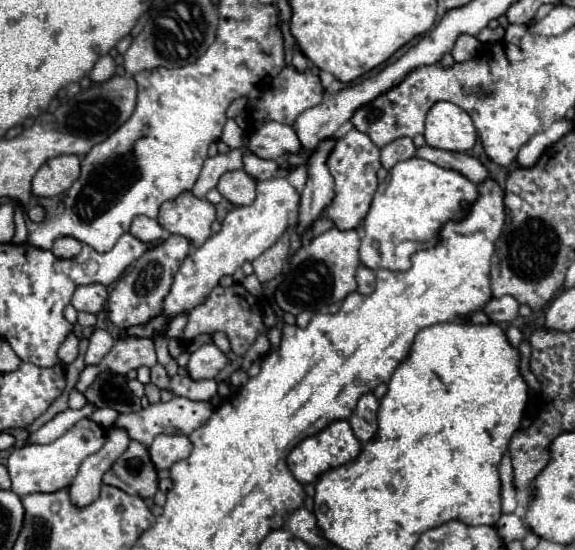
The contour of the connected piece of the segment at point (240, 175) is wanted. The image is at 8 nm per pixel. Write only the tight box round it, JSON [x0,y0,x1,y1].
[219,170,255,206]

